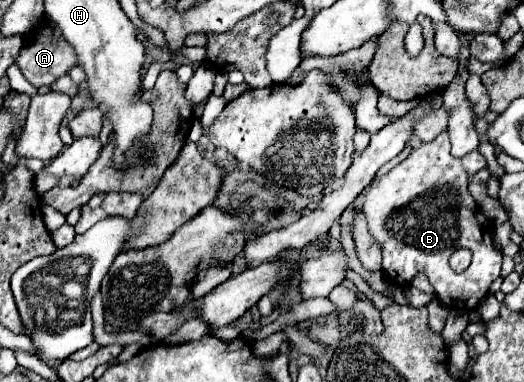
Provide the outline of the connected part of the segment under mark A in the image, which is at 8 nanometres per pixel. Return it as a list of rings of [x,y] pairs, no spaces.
[[[43,18],[37,30],[25,38],[17,64],[23,76],[39,88],[51,86],[59,76],[67,74],[71,66],[77,66],[77,58],[53,20]]]

